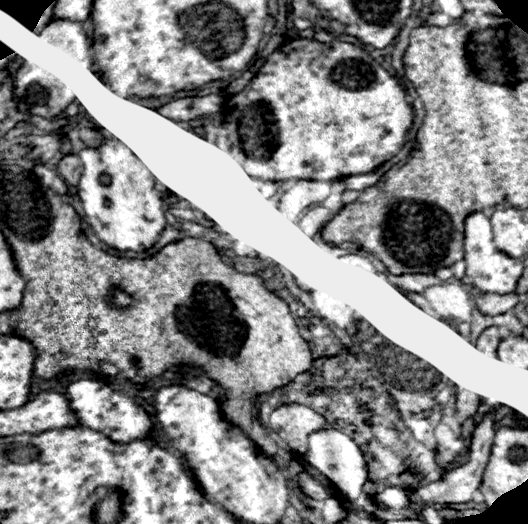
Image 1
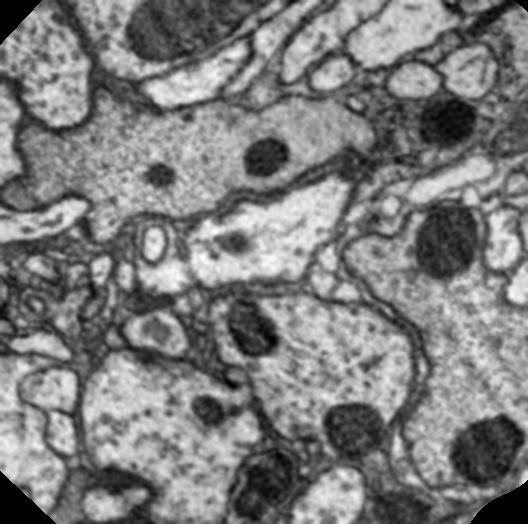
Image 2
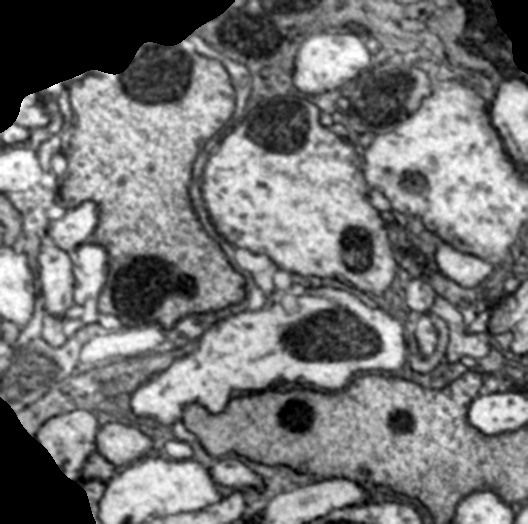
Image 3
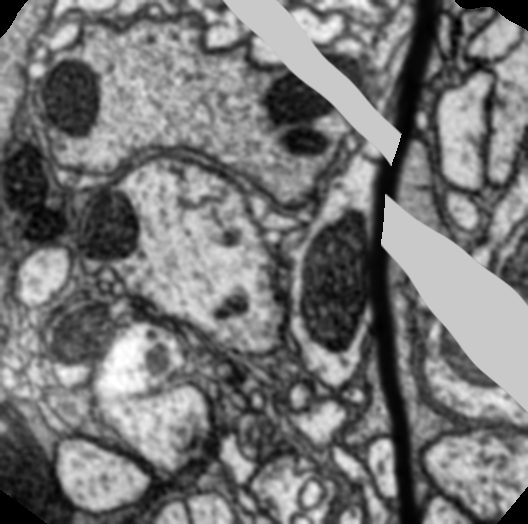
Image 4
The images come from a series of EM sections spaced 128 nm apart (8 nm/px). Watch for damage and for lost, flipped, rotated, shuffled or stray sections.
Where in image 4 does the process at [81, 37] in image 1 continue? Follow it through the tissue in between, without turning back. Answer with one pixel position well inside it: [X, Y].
[212, 518]

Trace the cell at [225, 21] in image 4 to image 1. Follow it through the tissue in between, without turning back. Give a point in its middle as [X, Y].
[510, 234]

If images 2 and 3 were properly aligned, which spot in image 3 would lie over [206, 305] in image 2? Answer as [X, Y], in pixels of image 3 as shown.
[392, 279]

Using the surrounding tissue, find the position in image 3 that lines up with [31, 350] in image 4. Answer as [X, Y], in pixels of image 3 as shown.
[404, 64]

